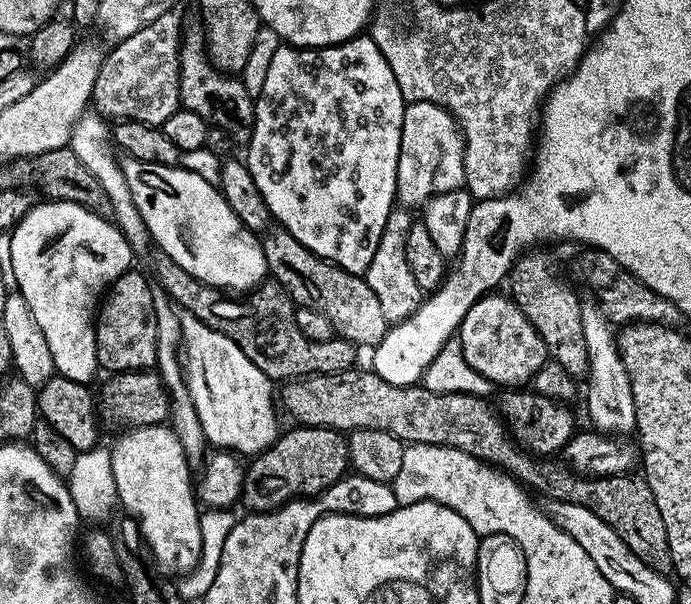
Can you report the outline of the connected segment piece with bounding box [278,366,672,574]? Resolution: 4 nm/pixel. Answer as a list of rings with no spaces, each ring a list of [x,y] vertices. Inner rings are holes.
[[[353,366],[345,372],[306,376],[302,380],[290,380],[279,389],[278,404],[293,416],[297,425],[306,428],[337,428],[339,432],[349,433],[354,430],[386,430],[386,434],[394,434],[394,438],[404,441],[405,445],[436,444],[440,448],[457,448],[475,460],[482,460],[488,466],[503,470],[514,477],[521,485],[527,486],[533,493],[541,492],[548,500],[562,502],[578,502],[578,506],[586,506],[586,510],[594,510],[650,570],[668,574],[672,572],[670,558],[670,538],[666,538],[666,522],[662,522],[662,514],[658,510],[658,502],[654,502],[654,490],[650,490],[647,480],[636,474],[623,476],[577,476],[573,468],[556,458],[537,458],[533,453],[523,449],[516,443],[508,425],[500,419],[497,409],[492,408],[483,396],[473,393],[432,393],[420,384],[410,386],[394,386],[386,382],[379,374],[367,367]]]

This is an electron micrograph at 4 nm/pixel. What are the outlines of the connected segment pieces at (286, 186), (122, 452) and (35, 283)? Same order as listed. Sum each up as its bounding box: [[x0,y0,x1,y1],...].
[[246,35,406,276],[110,424,202,573],[10,200,134,385]]

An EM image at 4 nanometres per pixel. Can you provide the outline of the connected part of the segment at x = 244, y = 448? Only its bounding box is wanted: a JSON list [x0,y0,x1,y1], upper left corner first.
[180,316,282,458]

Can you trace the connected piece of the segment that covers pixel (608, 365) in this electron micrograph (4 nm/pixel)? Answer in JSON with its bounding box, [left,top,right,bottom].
[581,298,636,438]

